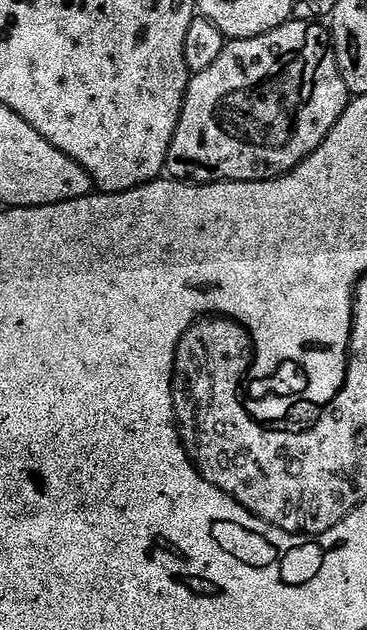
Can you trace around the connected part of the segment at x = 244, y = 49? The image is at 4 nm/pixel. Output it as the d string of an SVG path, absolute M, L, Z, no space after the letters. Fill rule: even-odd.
M298 17L282 23L277 29L273 29L264 35L249 37L248 39L232 39L224 42L221 49L221 57L209 65L209 69L194 72L187 84L187 92L183 98L183 108L179 124L175 130L173 141L169 145L169 157L167 158L166 174L170 178L180 181L190 181L196 185L208 183L260 183L266 179L279 179L288 175L296 165L303 163L325 141L325 137L337 125L337 121L345 113L349 102L349 92L345 81L339 72L339 62L335 56L335 48L326 26L322 22L308 21Z

